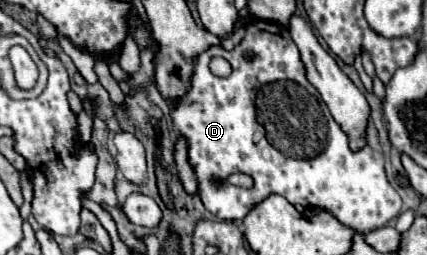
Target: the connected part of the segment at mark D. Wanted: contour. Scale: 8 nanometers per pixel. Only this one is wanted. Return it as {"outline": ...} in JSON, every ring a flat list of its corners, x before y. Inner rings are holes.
{"outline":[[253,18,253,22,245,26,245,36,241,44,237,44,233,50,225,50,223,46,215,44,199,54,195,58,191,74,191,88,187,90,187,94,183,94,183,98,175,98,175,102,169,102,169,110,177,134,187,142,187,160,199,182,201,202,219,220,241,220,257,202,261,202,269,194,281,194,295,206,319,206,339,218,339,222,351,226,355,232,361,234,381,228,389,220,399,216,401,196,395,192,385,176,383,154,375,152,371,146,351,150,347,134,333,120,325,102,319,98,319,92,307,82,299,50,291,40,287,28,281,28,275,22],[213,56,221,56,231,64,233,70,227,78,211,74,209,62],[265,84,267,114,265,118,259,118,255,98],[237,172,251,176,255,182,253,188,241,188,225,182,231,174],[211,176,219,178,221,186,215,186,211,182]]}

